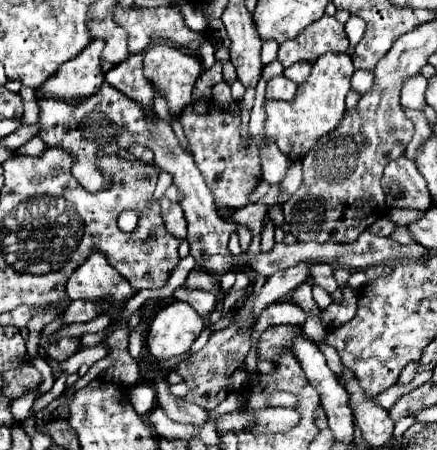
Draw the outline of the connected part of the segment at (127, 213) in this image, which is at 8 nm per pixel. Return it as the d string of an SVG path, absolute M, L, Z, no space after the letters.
M125 210L119 215L117 224L122 231L130 233L136 228L138 219L138 214L135 211Z

